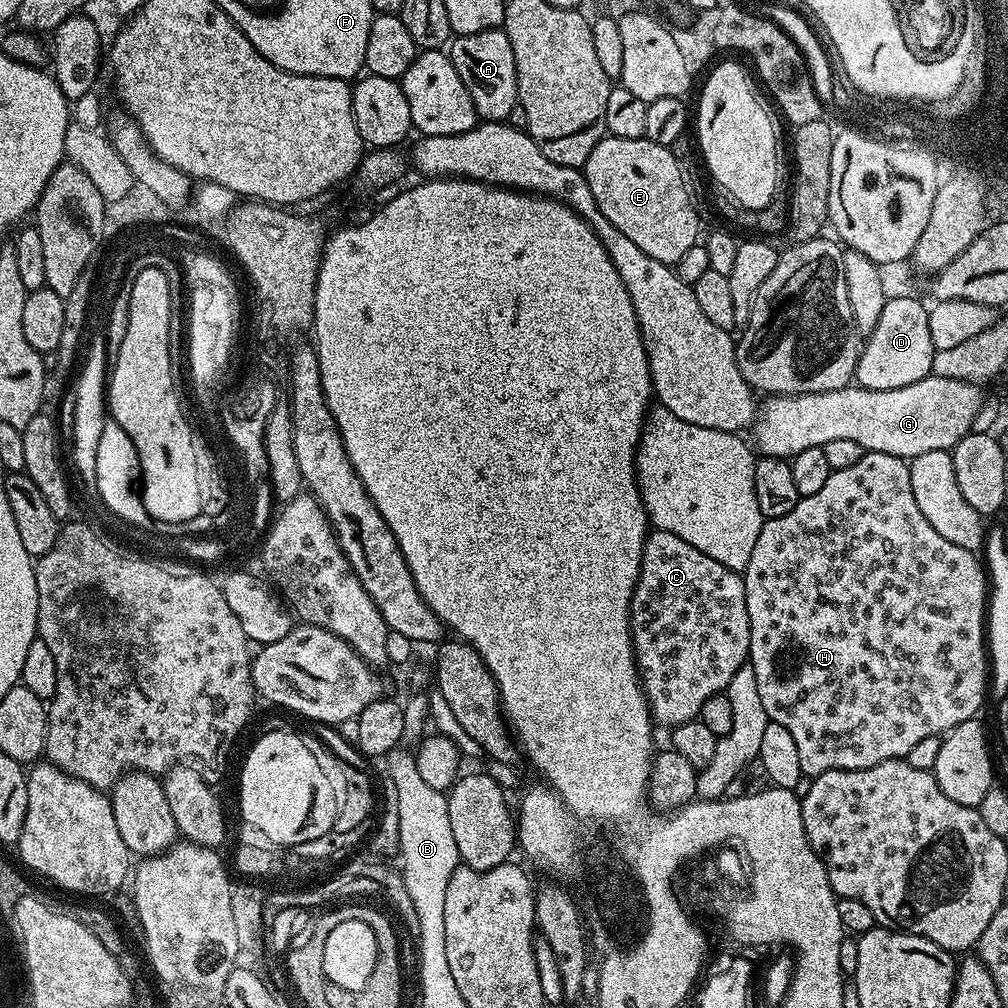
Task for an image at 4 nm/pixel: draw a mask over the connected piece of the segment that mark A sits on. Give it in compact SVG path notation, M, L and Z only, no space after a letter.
M491 28L478 34L456 36L450 44L450 55L454 70L458 70L458 78L462 78L466 90L470 90L477 117L484 122L507 121L510 110L518 101L514 49L510 47L510 38L506 38L504 31Z

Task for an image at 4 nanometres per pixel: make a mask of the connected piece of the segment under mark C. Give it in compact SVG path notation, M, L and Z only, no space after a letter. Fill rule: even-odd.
M659 530L649 531L642 550L640 577L632 595L632 612L628 615L628 624L632 627L632 651L636 653L640 685L644 687L644 696L648 699L648 709L652 712L653 721L659 727L661 724L665 730L677 728L682 722L697 719L706 698L721 695L727 689L730 678L734 678L734 674L738 674L738 670L745 667L748 660L750 618L746 614L746 590L744 589L743 575L722 566L722 562L714 562L714 558L710 558L710 554L702 554L702 550L694 550L694 546L690 546L690 542L682 542L682 538L678 538L678 534L670 534Z

